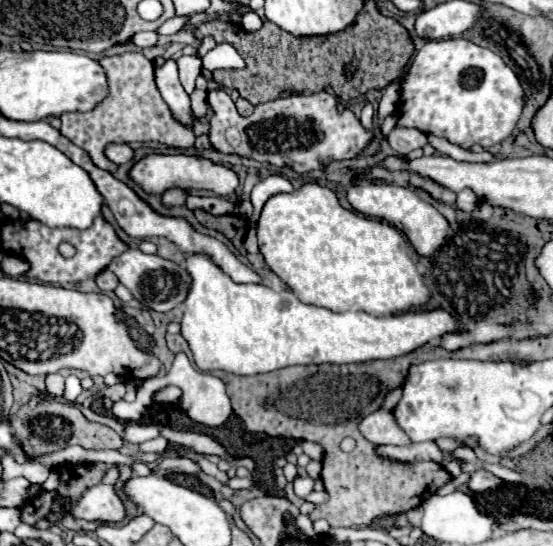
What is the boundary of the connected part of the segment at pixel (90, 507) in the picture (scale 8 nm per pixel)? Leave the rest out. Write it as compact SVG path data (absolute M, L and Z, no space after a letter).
M110 467L100 483L90 487L80 499L70 501L62 495L54 495L50 513L46 515L46 521L60 523L64 515L72 515L76 519L95 521L99 523L114 524L126 519L126 505L120 499L116 491L120 471L118 467Z

